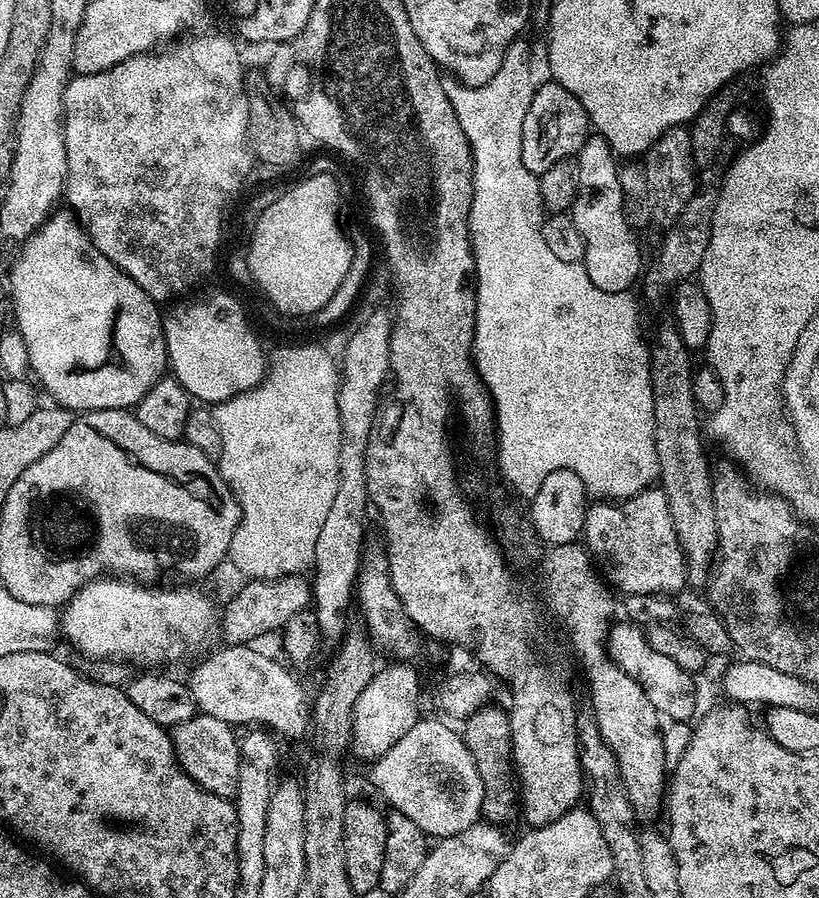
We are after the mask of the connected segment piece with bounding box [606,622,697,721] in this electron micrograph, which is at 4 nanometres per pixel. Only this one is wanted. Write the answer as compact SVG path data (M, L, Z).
M613 623L609 627L606 637L608 658L613 660L630 678L634 678L638 686L642 686L646 698L650 698L654 710L658 710L665 721L688 719L691 721L697 715L696 688L692 685L693 673L680 668L673 658L658 654L647 641L645 629L641 625L623 623Z

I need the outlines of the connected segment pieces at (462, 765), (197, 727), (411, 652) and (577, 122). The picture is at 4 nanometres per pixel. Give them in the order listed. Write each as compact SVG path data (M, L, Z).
M422 718L371 765L372 784L389 804L387 807L406 814L429 838L453 836L474 826L483 810L478 766L463 735L440 720Z
M197 714L171 729L176 763L199 788L225 798L235 797L238 790L238 758L240 742L233 725L205 714Z
M367 545L361 555L359 577L356 579L356 602L364 618L363 625L375 647L380 647L401 661L411 661L420 652L419 631L406 615L401 599L394 592L389 578L388 553L383 547Z
M555 82L536 84L536 92L530 98L530 110L526 110L526 122L522 122L522 162L526 170L537 174L550 170L560 160L575 157L590 135L590 125L582 102Z

